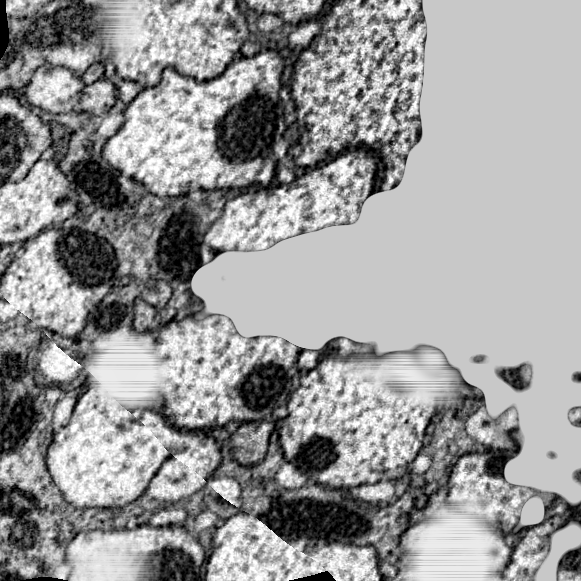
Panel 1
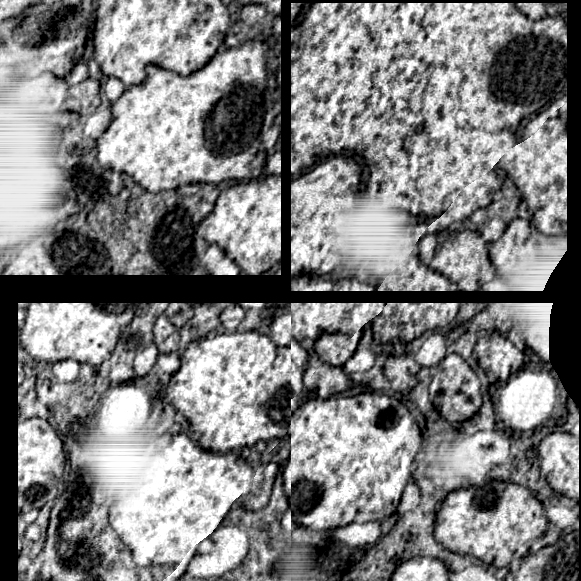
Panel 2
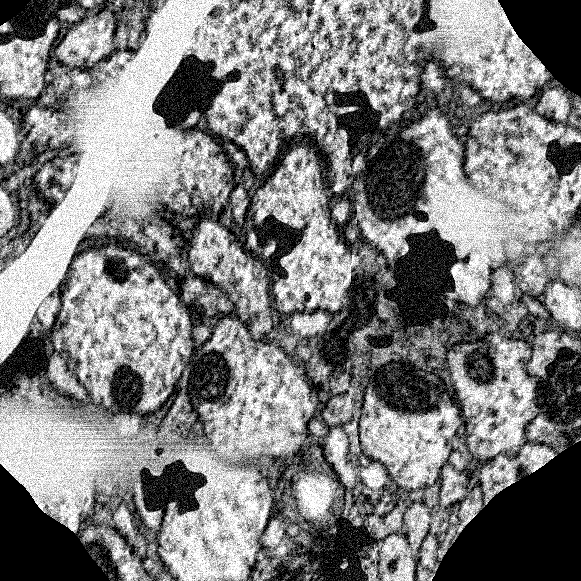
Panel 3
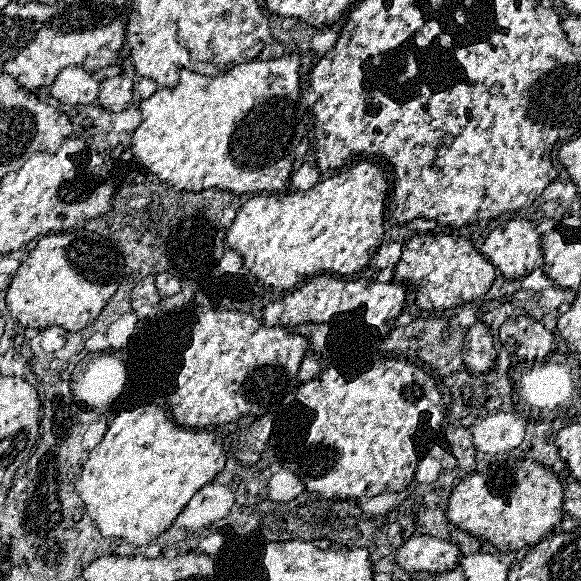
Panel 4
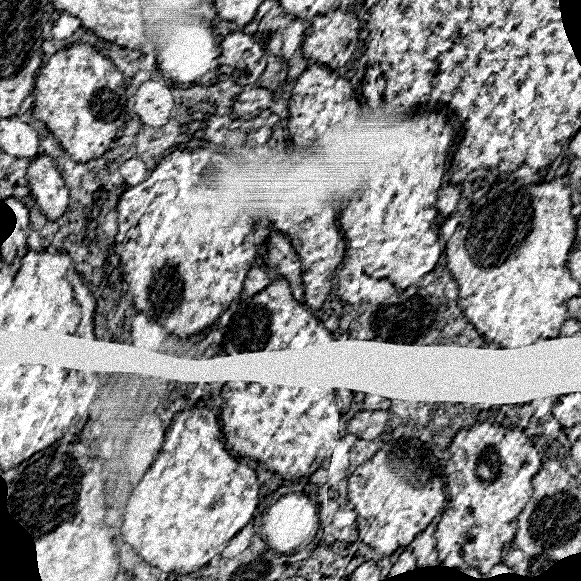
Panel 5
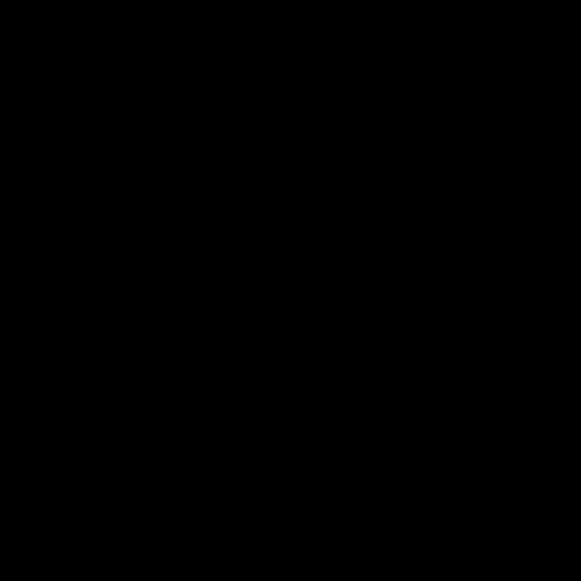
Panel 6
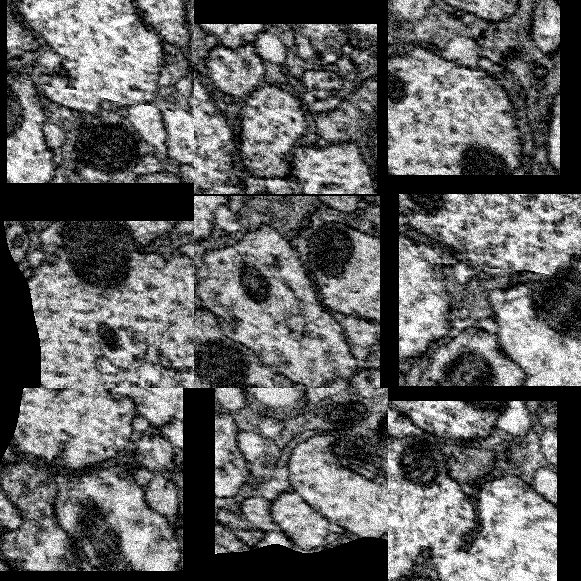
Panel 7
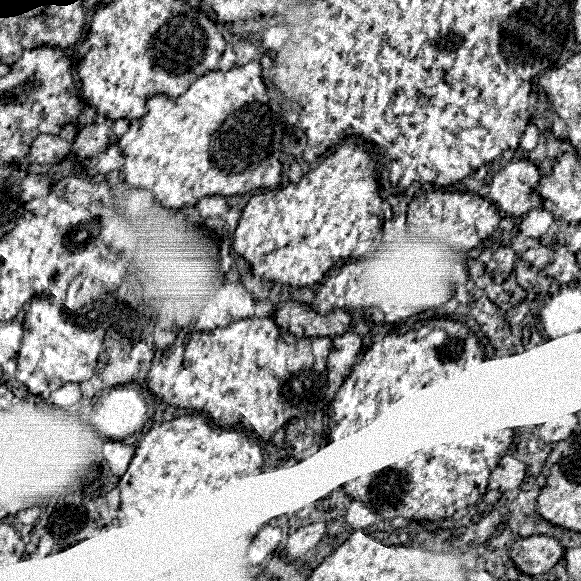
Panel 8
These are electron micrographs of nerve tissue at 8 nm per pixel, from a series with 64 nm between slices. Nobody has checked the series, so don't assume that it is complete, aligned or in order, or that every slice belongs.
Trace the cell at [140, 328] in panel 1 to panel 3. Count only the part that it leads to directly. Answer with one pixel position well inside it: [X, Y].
[339, 411]

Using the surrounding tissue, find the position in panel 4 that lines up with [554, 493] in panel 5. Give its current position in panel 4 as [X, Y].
[32, 128]

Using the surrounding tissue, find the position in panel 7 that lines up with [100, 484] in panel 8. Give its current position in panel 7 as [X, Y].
[354, 405]

